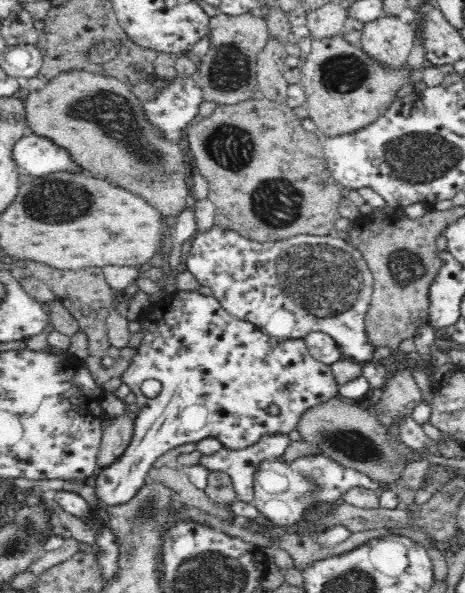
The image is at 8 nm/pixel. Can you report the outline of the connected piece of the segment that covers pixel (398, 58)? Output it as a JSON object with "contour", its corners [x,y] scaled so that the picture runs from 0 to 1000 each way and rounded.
{"contour":[[[828,27],[796,39],[783,39],[778,64],[770,78],[800,99],[822,106],[837,118],[860,118],[892,78],[895,56],[882,40],[856,29]]]}

